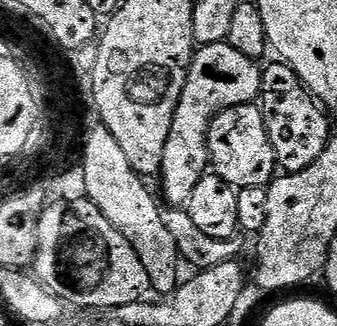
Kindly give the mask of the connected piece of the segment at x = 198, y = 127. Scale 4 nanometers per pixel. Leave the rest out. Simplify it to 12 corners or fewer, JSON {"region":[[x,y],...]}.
{"region":[[226,42],[195,49],[158,181],[187,205],[208,128],[253,103],[262,68]]}

